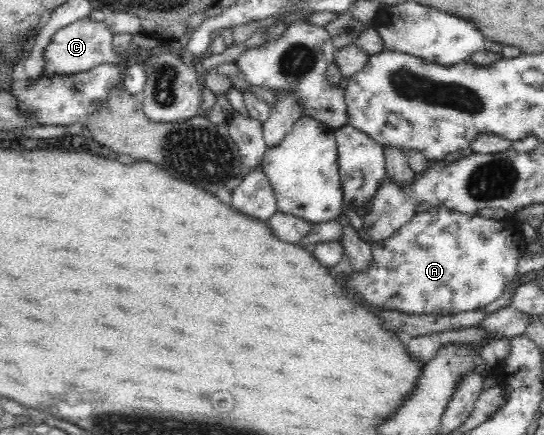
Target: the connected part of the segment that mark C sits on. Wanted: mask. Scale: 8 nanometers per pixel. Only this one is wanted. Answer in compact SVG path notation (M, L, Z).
M82 19L74 21L70 25L59 29L50 39L50 43L44 47L43 59L44 68L40 77L49 78L50 76L73 76L77 73L90 71L97 65L106 63L120 65L125 62L131 51L123 54L117 52L112 38L114 34L108 29L105 23Z

